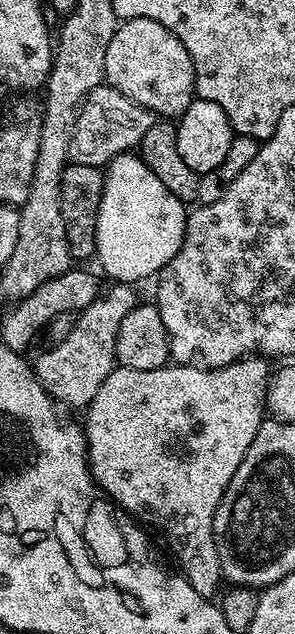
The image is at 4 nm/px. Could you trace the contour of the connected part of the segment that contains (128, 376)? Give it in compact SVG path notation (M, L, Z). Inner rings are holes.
M264 356L240 358L213 370L179 364L153 370L117 365L102 380L98 396L94 396L86 408L88 415L82 418L92 479L124 513L141 523L157 526L168 537L168 546L180 561L179 573L203 598L215 599L222 590L224 573L214 544L214 512L218 512L218 504L230 480L234 480L238 464L242 464L250 444L254 444L254 436L265 417L268 365L269 359Z

